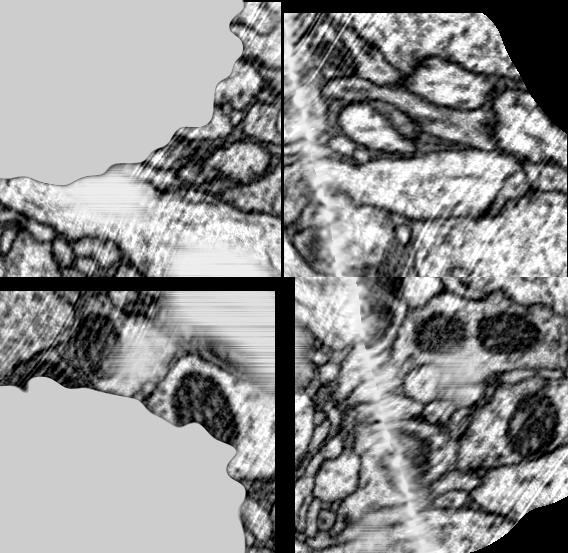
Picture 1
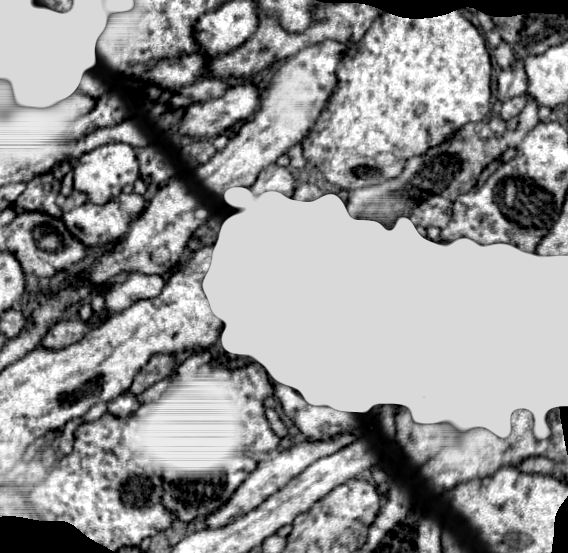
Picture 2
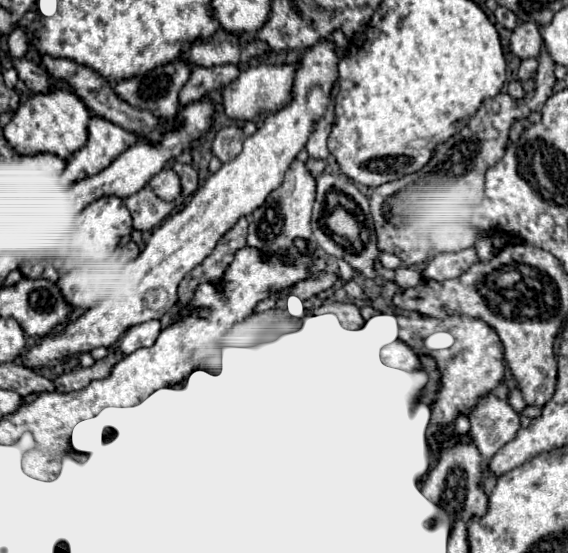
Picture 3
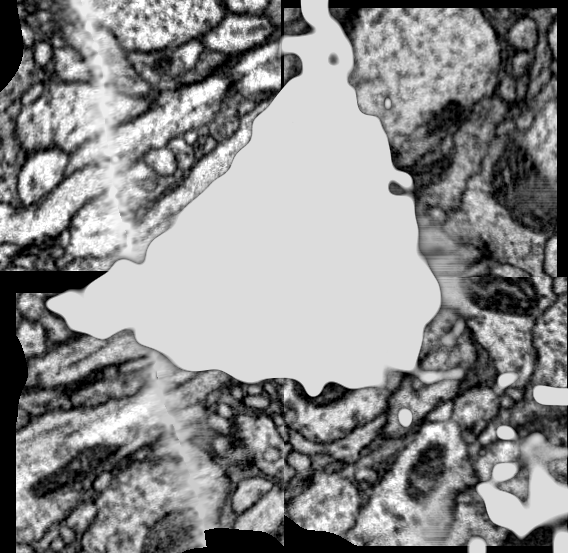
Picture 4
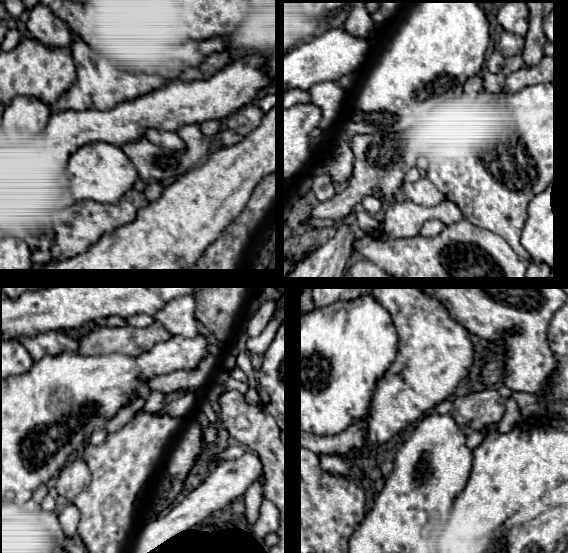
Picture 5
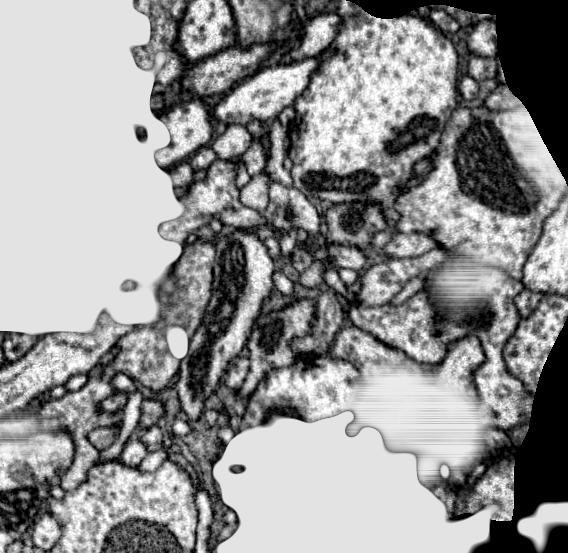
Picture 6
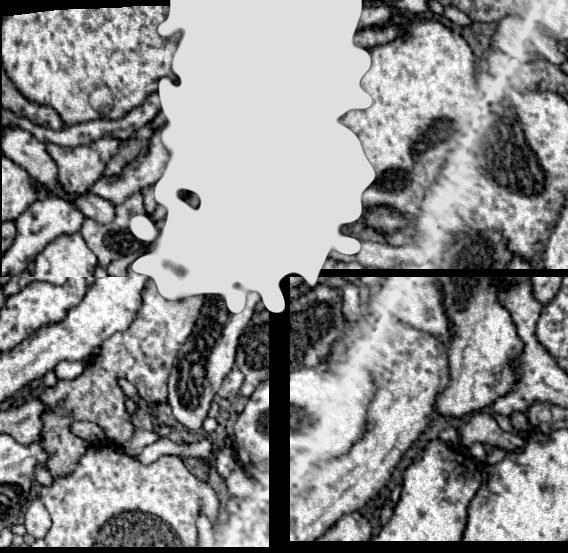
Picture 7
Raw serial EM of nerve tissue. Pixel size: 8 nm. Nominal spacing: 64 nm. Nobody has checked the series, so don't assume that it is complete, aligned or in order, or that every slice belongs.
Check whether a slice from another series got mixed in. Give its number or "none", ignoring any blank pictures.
none

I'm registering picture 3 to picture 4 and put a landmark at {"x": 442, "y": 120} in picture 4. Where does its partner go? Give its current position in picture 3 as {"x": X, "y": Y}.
{"x": 460, "y": 120}

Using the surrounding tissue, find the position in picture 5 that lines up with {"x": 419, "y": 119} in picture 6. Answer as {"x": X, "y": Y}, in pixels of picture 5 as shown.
{"x": 445, "y": 78}

